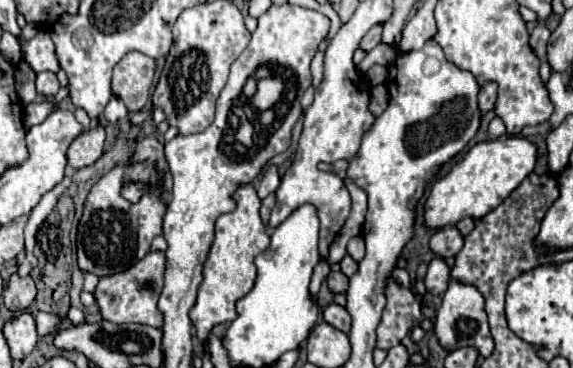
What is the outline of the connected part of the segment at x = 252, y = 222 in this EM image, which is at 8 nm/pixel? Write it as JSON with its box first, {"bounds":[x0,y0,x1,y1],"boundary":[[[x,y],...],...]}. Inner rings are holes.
{"bounds":[190,183,270,341],"boundary":[[[252,183],[240,185],[234,191],[232,199],[236,201],[236,209],[218,217],[216,221],[216,239],[212,243],[210,255],[204,265],[204,281],[198,289],[196,305],[190,309],[190,319],[202,341],[206,339],[206,335],[214,325],[228,323],[236,317],[236,301],[254,287],[254,279],[256,279],[254,259],[270,245],[266,225],[262,223],[258,213],[260,197],[254,185]]]}

